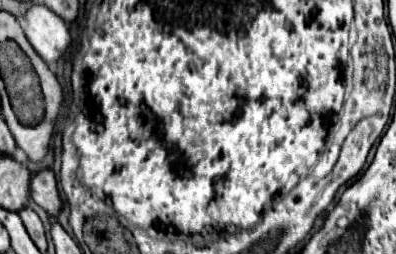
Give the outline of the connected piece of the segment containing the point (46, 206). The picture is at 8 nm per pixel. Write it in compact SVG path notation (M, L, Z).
M41 170L39 174L33 176L33 182L31 182L31 198L45 212L49 212L53 218L59 216L59 212L63 210L63 198L59 194L57 180L55 180L55 174L51 170Z

